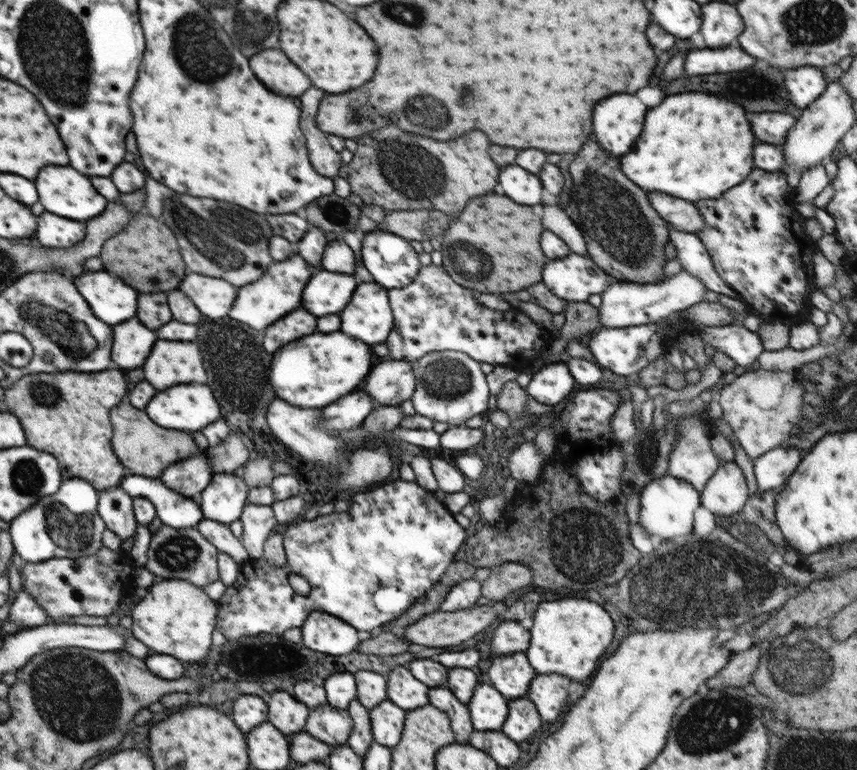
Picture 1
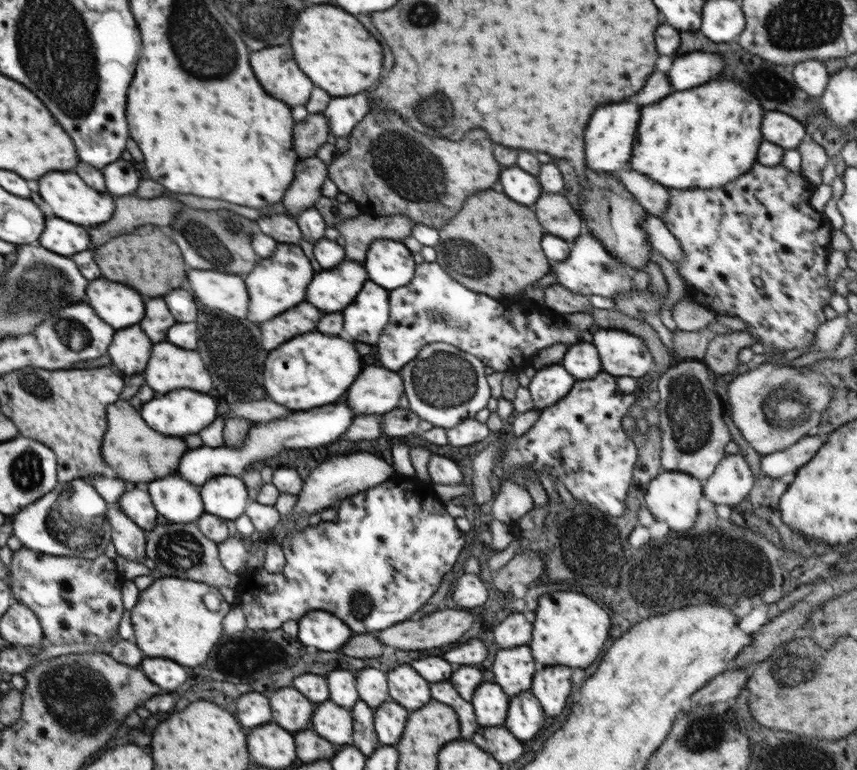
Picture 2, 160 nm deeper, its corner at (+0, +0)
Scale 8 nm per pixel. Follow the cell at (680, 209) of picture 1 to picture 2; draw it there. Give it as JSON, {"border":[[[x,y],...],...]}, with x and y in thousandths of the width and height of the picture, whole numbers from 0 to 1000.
{"border":[[[730,221],[722,229],[722,235],[735,252],[755,273],[758,279],[770,282],[781,269],[779,244],[763,236],[761,231],[744,226],[742,221]]]}

